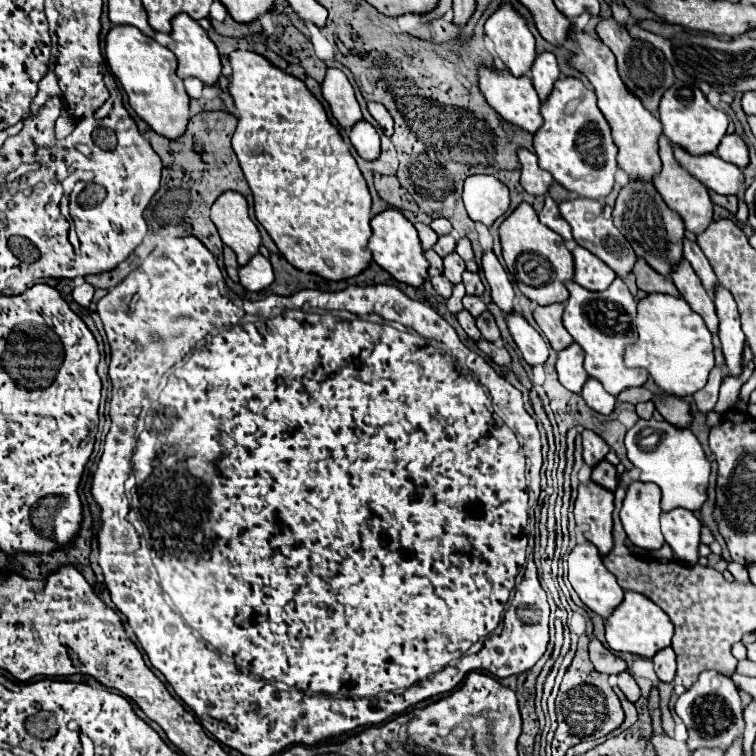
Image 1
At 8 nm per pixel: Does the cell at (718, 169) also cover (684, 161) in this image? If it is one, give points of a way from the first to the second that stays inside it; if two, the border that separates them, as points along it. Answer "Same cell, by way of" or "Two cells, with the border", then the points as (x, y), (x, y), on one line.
Same cell, by way of (701, 162)

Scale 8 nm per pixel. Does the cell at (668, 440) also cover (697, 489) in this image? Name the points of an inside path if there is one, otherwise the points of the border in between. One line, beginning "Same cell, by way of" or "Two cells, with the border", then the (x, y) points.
Same cell, by way of (677, 472)

